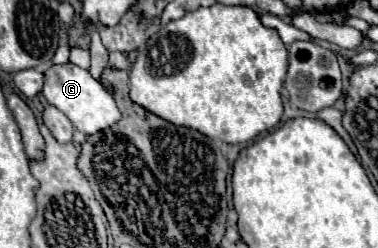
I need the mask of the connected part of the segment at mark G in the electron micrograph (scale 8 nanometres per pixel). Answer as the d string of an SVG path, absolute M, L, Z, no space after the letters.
M68 62L68 64L48 64L44 72L44 98L48 104L56 106L60 112L64 112L70 122L86 136L96 134L98 130L104 130L106 126L112 126L120 118L120 110L114 102L114 98L106 92L106 88L84 68Z

